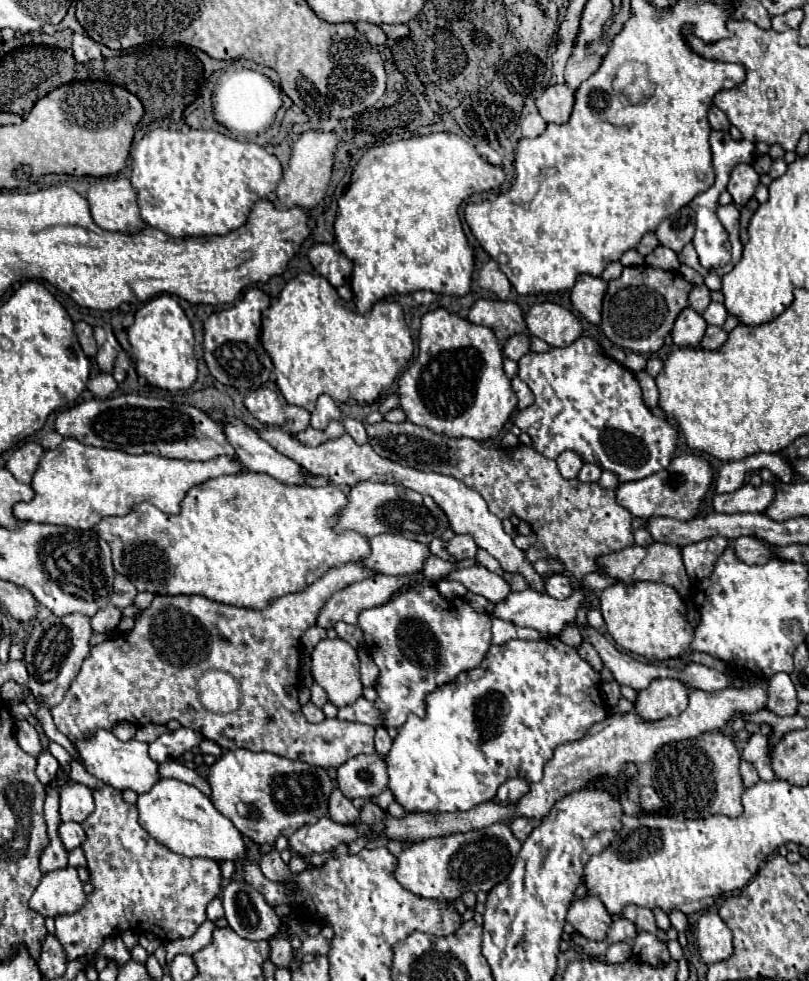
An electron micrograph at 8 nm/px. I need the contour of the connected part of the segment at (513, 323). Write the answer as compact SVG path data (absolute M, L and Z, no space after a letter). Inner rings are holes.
M479 299L467 319L471 323L483 325L493 329L499 343L505 343L509 337L521 333L525 329L525 319L517 303L513 301L493 301L493 299Z

